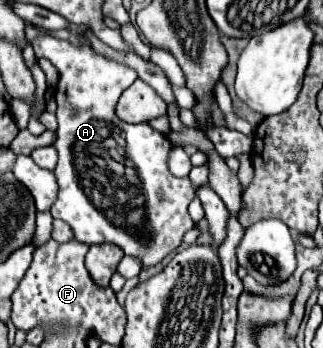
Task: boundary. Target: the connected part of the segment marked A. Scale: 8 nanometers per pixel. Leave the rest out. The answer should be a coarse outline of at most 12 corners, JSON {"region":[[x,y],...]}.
{"region":[[49,35],[55,219],[145,269],[195,227],[173,145],[115,115],[137,79]]}

